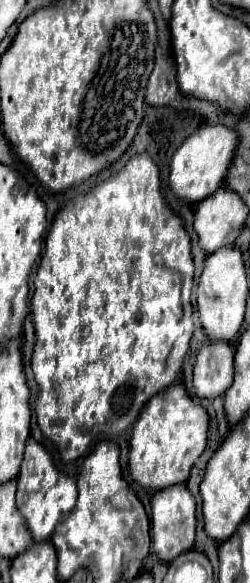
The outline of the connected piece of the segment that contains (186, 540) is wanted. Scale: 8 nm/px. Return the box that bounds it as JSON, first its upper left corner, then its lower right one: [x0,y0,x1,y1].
[151,483,197,561]

